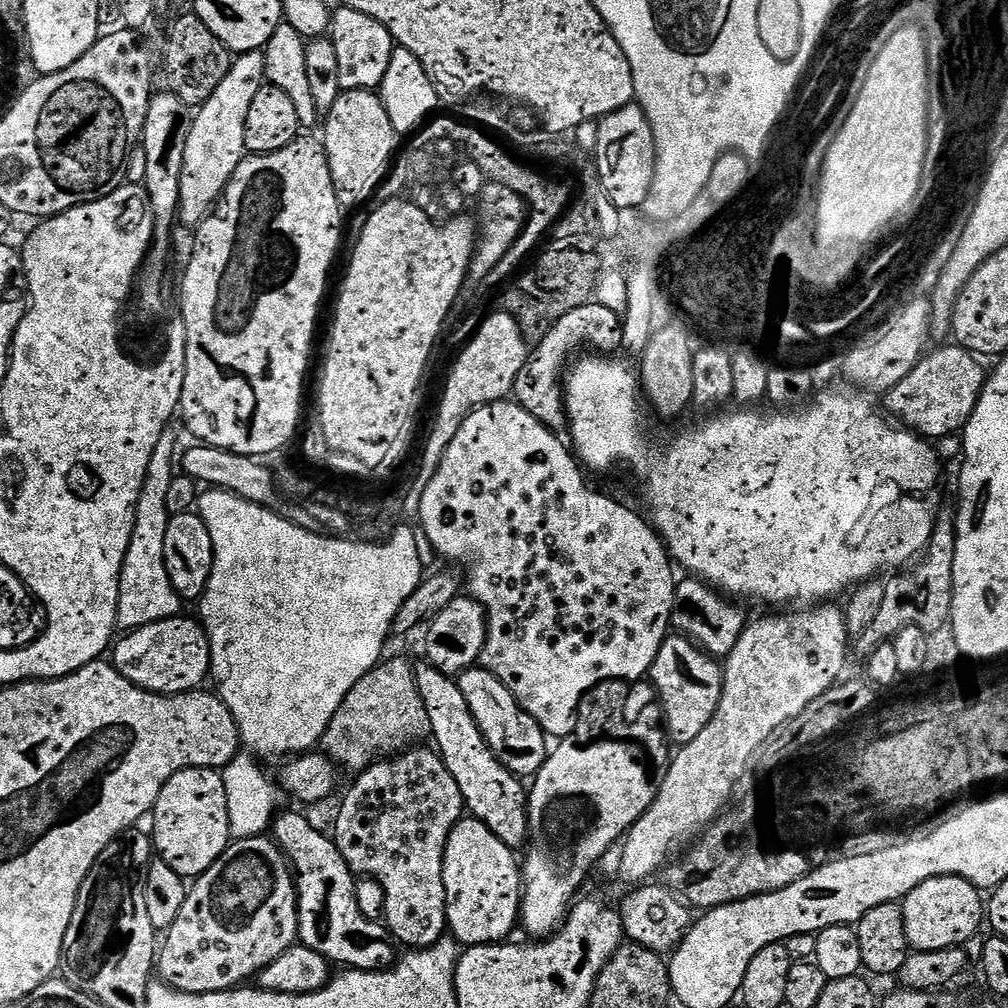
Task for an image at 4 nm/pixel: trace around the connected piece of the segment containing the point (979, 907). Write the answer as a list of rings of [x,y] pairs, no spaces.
[[[935,876],[922,882],[902,901],[909,945],[918,952],[967,945],[967,940],[975,938],[980,923],[983,925],[986,920],[986,904],[980,896],[981,889],[957,876]]]

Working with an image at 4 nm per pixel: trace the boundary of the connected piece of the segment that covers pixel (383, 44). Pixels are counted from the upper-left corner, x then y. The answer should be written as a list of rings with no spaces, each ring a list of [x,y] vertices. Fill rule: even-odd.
[[[340,6],[332,14],[330,39],[338,54],[338,82],[341,89],[346,92],[379,89],[382,78],[386,78],[386,70],[390,67],[394,47],[390,30],[386,30],[378,18],[362,14],[362,10]]]

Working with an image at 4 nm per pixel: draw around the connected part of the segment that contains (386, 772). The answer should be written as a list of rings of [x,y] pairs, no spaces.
[[[412,746],[407,750],[393,755],[390,762],[377,762],[355,777],[356,785],[349,790],[344,796],[344,805],[340,808],[340,813],[336,816],[336,832],[334,839],[342,858],[346,858],[346,866],[350,866],[352,875],[357,878],[367,878],[377,880],[386,894],[386,906],[384,907],[383,923],[392,934],[392,939],[399,942],[408,950],[423,950],[430,948],[445,939],[446,929],[448,926],[448,915],[446,914],[446,886],[444,885],[444,855],[450,834],[454,826],[465,815],[466,809],[462,790],[458,790],[458,782],[454,782],[454,774],[446,770],[444,760],[440,757],[439,751],[433,750],[428,746]]]

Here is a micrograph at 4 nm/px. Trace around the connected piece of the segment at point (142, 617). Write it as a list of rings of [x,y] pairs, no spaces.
[[[174,426],[164,428],[162,436],[151,455],[147,466],[146,481],[136,507],[134,532],[131,535],[130,549],[123,563],[119,586],[119,606],[117,627],[124,632],[168,620],[181,613],[184,602],[170,582],[169,570],[165,564],[166,531],[169,525],[167,493],[176,477],[174,458],[178,446],[178,432]]]

